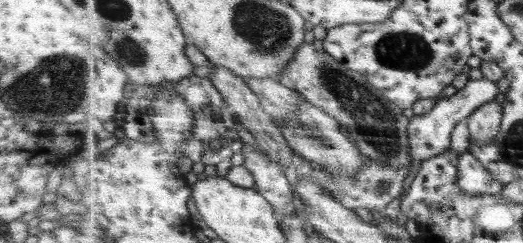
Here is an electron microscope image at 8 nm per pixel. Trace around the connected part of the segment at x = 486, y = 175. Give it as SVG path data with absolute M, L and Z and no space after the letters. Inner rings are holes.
M462 154L460 160L460 187L468 193L474 194L500 194L504 190L504 183L494 177L484 163L474 154Z

